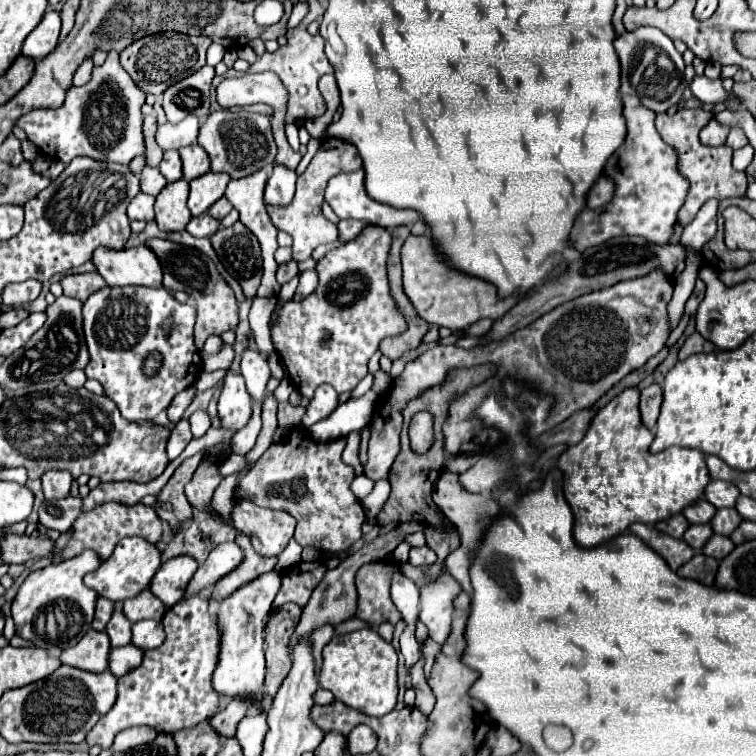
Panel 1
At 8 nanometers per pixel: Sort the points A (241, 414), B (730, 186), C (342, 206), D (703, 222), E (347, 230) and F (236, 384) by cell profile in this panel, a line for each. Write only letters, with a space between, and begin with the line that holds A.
A F
B
C
D
E

